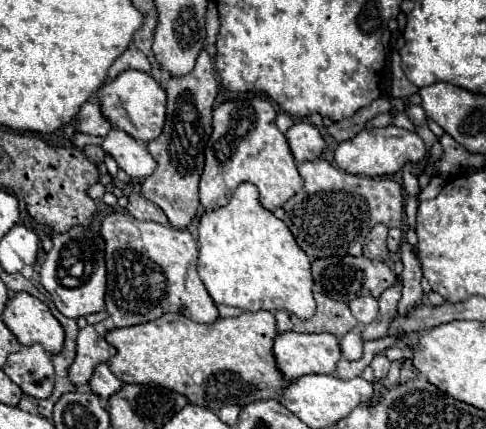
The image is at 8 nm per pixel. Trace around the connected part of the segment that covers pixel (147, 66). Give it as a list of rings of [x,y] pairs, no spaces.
[[[129,45],[129,49],[109,67],[109,79],[115,79],[119,73],[127,71],[127,69],[137,69],[137,71],[145,71],[151,73],[151,63],[145,57],[145,53],[141,53],[135,45]]]

